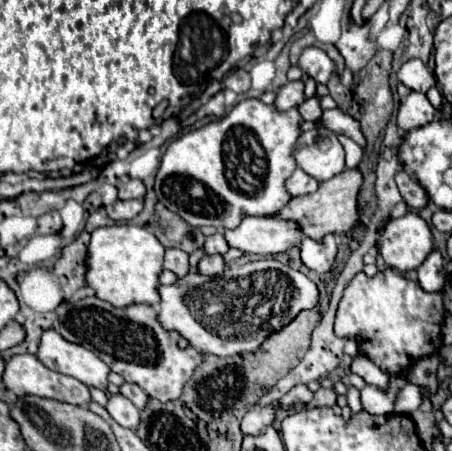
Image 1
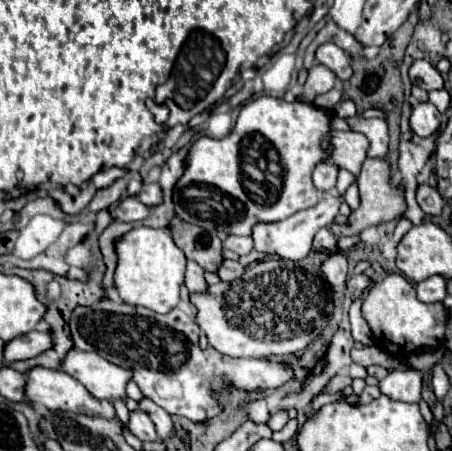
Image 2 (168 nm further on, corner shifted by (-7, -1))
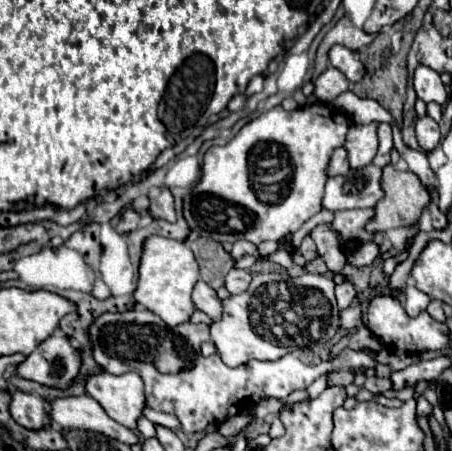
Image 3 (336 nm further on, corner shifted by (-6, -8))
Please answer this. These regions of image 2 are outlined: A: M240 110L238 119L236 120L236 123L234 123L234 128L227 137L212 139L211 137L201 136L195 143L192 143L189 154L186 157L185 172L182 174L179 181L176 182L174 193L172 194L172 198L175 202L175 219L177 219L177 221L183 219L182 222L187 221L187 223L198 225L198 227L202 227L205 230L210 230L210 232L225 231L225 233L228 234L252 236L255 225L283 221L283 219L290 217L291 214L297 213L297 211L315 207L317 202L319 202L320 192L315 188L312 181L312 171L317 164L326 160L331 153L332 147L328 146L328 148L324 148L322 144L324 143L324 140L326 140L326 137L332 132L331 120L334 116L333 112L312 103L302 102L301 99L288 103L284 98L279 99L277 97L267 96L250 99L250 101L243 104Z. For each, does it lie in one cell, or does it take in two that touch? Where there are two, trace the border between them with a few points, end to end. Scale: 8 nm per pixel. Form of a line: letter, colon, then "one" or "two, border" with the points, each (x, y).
A: one

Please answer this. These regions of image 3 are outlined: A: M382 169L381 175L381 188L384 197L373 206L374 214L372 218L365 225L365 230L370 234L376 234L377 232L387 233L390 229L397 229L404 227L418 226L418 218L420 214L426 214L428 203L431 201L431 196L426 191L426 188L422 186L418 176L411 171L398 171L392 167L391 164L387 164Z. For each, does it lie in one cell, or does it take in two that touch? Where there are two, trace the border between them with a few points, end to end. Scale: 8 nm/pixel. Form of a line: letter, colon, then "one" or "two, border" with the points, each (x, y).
A: one

